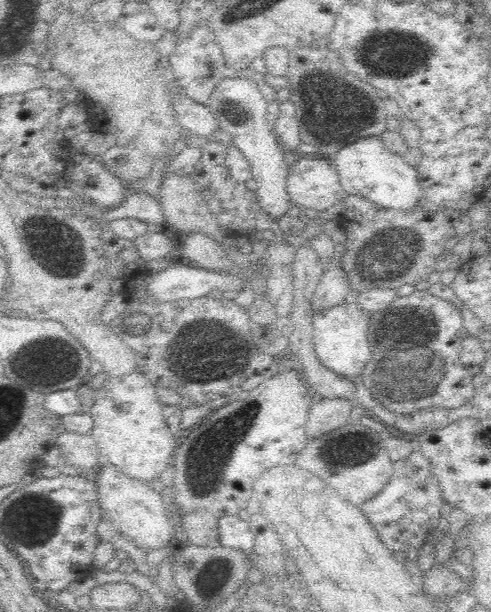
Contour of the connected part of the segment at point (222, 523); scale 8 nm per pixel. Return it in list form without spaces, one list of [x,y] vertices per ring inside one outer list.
[[[224,515],[218,517],[218,538],[220,546],[250,552],[254,546],[254,538],[246,521],[239,519],[237,515]]]

